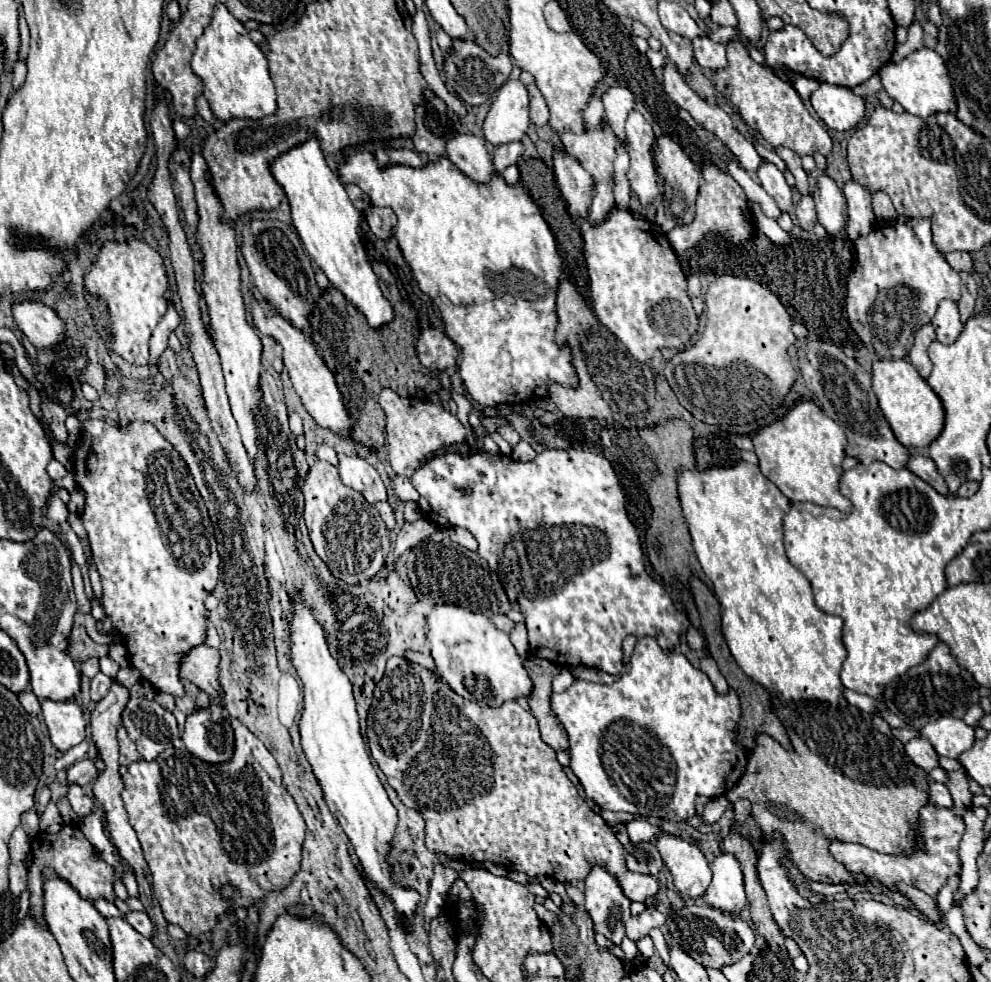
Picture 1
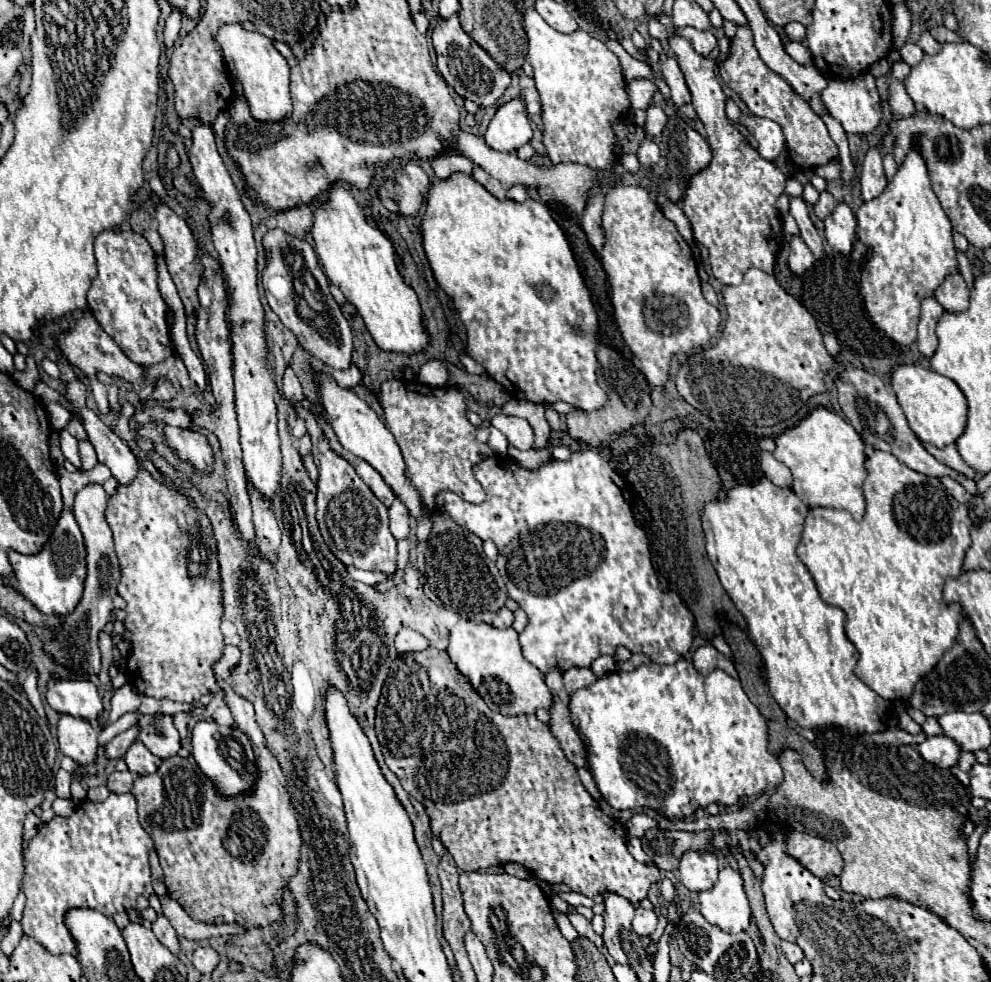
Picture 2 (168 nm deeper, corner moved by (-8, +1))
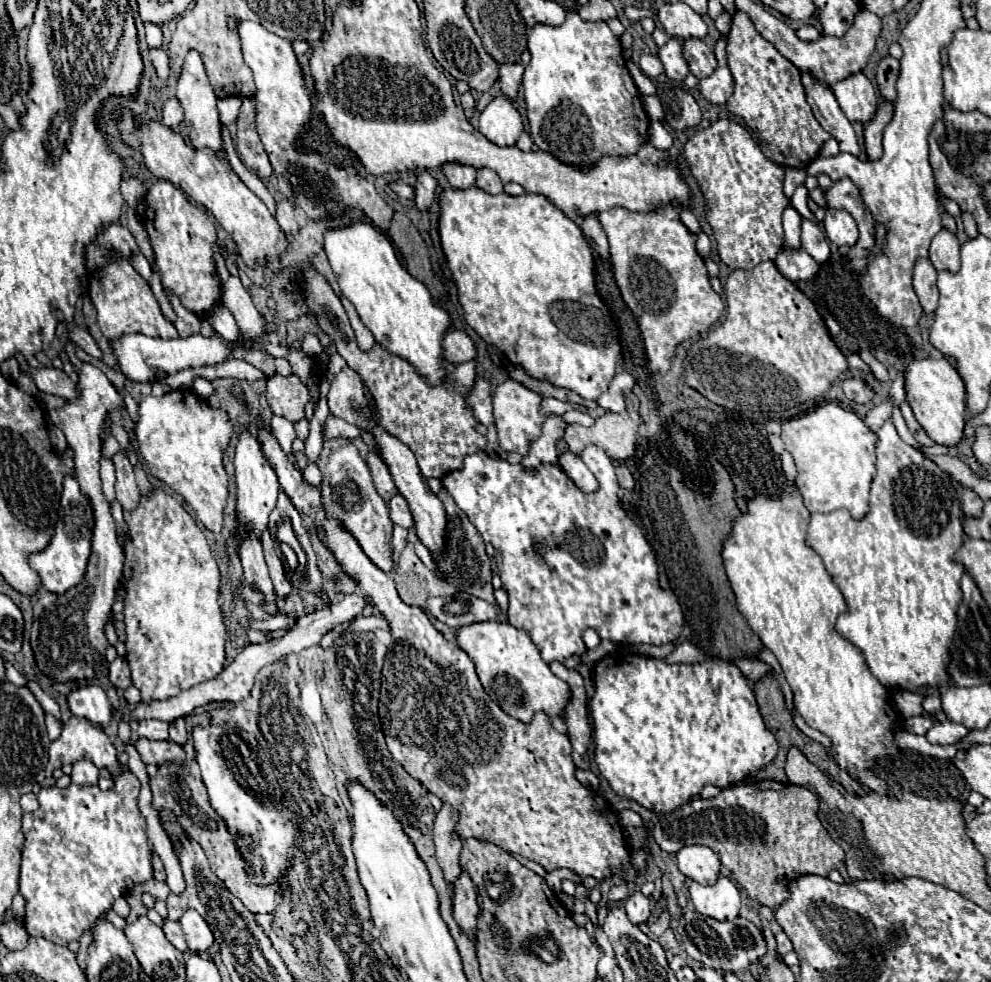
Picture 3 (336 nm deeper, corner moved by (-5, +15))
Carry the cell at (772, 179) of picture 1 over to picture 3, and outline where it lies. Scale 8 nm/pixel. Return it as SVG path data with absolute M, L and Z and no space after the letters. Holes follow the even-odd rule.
M803 218L801 220L801 246L819 262L823 264L829 258L829 244L819 224Z

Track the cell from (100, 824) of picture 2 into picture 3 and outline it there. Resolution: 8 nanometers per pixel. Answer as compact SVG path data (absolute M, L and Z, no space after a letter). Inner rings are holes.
M123 772L121 776L115 778L113 788L109 790L101 790L99 786L79 786L79 784L69 784L67 788L41 788L41 792L37 794L39 800L39 810L31 812L31 814L23 814L23 834L25 834L25 846L23 846L23 862L21 862L21 880L19 880L19 892L25 898L25 928L29 932L29 936L41 936L45 940L51 940L53 944L61 944L67 946L71 940L79 940L83 932L87 932L89 928L93 928L93 924L101 918L101 914L109 912L115 898L125 896L129 890L133 890L135 884L143 884L147 880L153 878L153 868L151 868L151 848L149 848L149 840L147 840L147 822L143 818L143 814L139 812L137 806L137 798L139 798L139 790L141 784L137 780L137 776L133 772Z

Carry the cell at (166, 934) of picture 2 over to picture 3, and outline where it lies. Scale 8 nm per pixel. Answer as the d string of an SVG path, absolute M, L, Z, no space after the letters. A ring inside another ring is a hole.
M165 918L165 922L163 922L163 932L165 932L167 940L169 940L177 950L181 950L181 952L187 952L187 950L189 950L187 944L185 944L185 938L183 938L183 932L181 932L179 922L173 922L173 920Z

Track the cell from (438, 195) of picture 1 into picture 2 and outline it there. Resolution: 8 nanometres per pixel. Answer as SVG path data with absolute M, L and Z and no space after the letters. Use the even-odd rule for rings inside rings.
M452 174L448 180L438 180L436 184L430 186L428 192L428 206L426 206L426 214L422 220L422 236L424 236L424 250L428 256L428 262L434 270L434 276L438 280L438 284L444 288L444 292L454 300L454 306L464 322L466 334L468 334L468 352L474 360L478 360L486 372L504 386L506 392L510 392L512 396L518 394L518 398L526 398L530 402L536 404L552 404L558 400L564 400L568 404L574 404L582 410L600 410L602 406L606 406L608 396L606 392L598 386L596 382L596 368L598 368L598 360L596 360L596 346L600 340L598 334L598 316L596 316L596 308L590 300L590 292L584 284L584 278L580 274L580 266L574 260L574 254L570 250L568 238L562 232L562 228L556 224L556 220L550 216L550 210L534 200L528 198L524 204L518 204L514 200L498 200L492 198L492 194L488 194L488 190L484 190L484 186L480 186L472 176L466 174Z

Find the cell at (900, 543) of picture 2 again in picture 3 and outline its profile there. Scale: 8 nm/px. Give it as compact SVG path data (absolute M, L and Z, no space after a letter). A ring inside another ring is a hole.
M887 420L877 430L877 462L875 462L875 468L877 468L877 474L871 482L871 510L865 514L865 518L855 520L845 508L833 510L829 514L811 514L811 522L809 522L809 530L807 530L807 544L821 556L821 560L825 564L825 570L829 572L829 576L839 586L841 594L845 596L847 610L843 614L839 614L839 618L835 622L835 628L843 638L853 642L865 654L865 660L867 660L873 676L883 686L899 686L899 688L911 690L911 692L917 690L917 688L923 688L923 686L941 688L941 686L947 684L947 670L945 668L947 668L947 662L949 662L949 644L951 644L951 638L953 638L955 628L957 628L957 606L959 606L961 596L963 596L961 588L959 588L959 582L961 582L961 576L965 574L965 568L961 564L953 562L953 554L961 548L961 542L963 542L959 498L955 494L953 480L941 468L937 468L931 460L927 460L923 454L919 454L913 446L905 444L899 438L891 420Z

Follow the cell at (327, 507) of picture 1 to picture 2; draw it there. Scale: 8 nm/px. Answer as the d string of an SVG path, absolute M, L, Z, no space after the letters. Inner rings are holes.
M326 440L318 442L318 452L320 452L320 468L318 468L320 478L318 478L318 496L316 496L316 508L318 508L316 518L320 524L320 532L324 536L324 542L330 546L334 556L342 560L344 564L354 564L356 568L362 568L362 570L394 574L396 572L396 538L390 534L390 528L388 528L388 508L362 482L354 466L346 462L342 456L338 456Z

